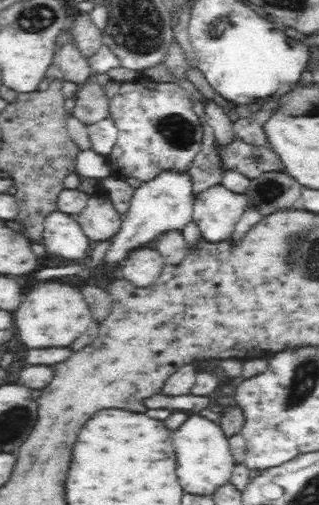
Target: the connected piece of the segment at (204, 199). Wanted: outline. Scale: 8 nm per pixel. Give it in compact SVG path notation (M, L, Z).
M217 184L196 196L192 220L198 226L201 238L218 243L232 237L235 225L248 208L245 194L233 193Z

